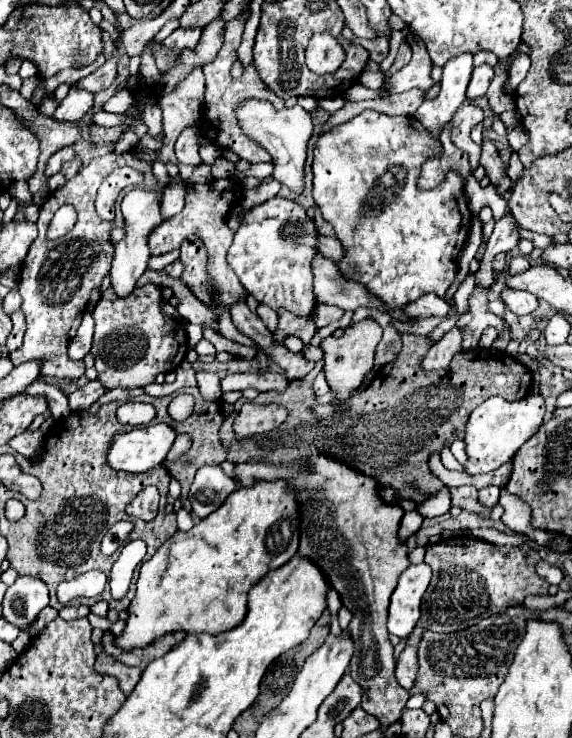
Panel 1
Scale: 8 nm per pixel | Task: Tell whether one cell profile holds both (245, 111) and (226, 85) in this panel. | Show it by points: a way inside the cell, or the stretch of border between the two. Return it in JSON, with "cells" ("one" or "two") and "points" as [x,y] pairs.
{"cells":"two","points":[[262,147],[258,146],[258,143],[251,141],[242,132],[234,114],[237,103],[249,97],[254,97],[269,100],[277,109],[284,107]]}

